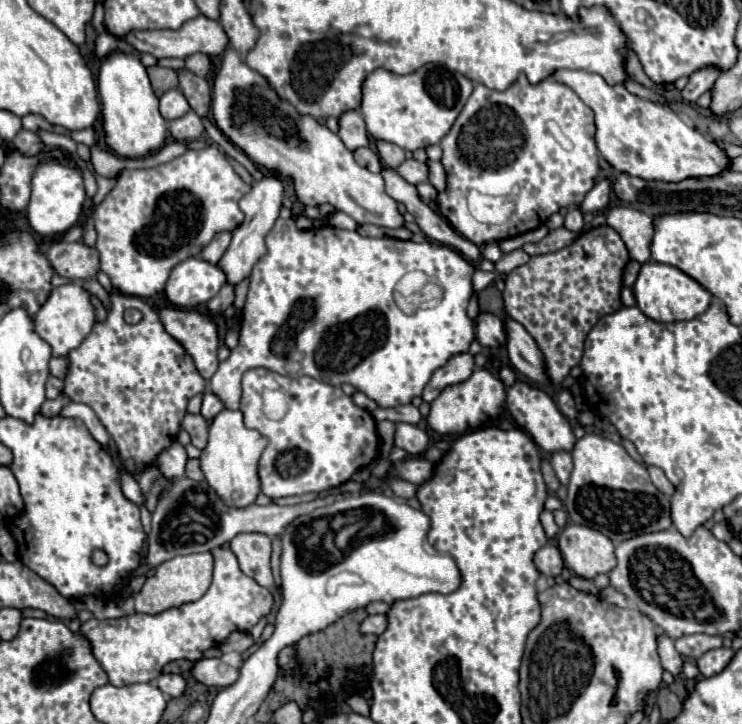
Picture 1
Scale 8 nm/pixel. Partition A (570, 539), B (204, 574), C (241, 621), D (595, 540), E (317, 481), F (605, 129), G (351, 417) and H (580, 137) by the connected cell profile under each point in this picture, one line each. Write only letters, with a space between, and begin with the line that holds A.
A D
B
C
E G
F
H

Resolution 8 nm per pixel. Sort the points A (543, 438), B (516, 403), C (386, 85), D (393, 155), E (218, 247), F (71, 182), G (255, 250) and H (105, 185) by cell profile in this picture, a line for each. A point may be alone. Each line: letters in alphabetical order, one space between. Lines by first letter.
A B
C
D
E
F
G
H

